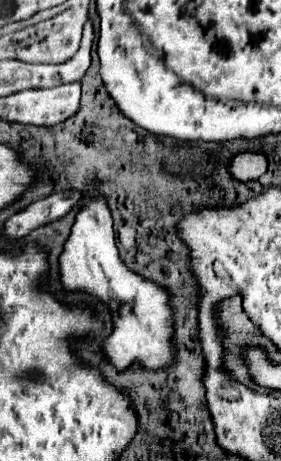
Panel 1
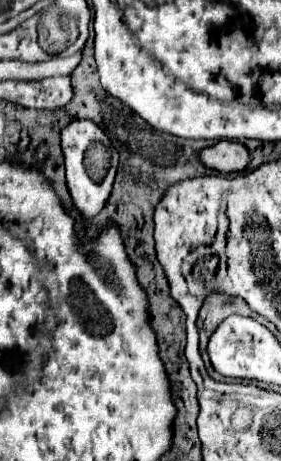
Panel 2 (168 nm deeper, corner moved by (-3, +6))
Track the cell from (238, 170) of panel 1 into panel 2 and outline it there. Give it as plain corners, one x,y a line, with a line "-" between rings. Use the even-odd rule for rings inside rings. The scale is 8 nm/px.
219,140
211,148
203,148
199,152
199,160
217,172
241,172
249,164
249,150
239,142

